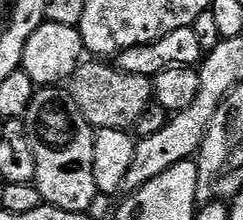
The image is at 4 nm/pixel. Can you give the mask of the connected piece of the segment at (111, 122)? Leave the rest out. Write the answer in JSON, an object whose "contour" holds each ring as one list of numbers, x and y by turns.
{"contour":[[103,60,84,61,69,79,69,93,72,100,81,108,85,120,96,130,101,128,121,128,131,130,136,120,153,102,151,79,129,72,121,72,113,64,107,66]]}

